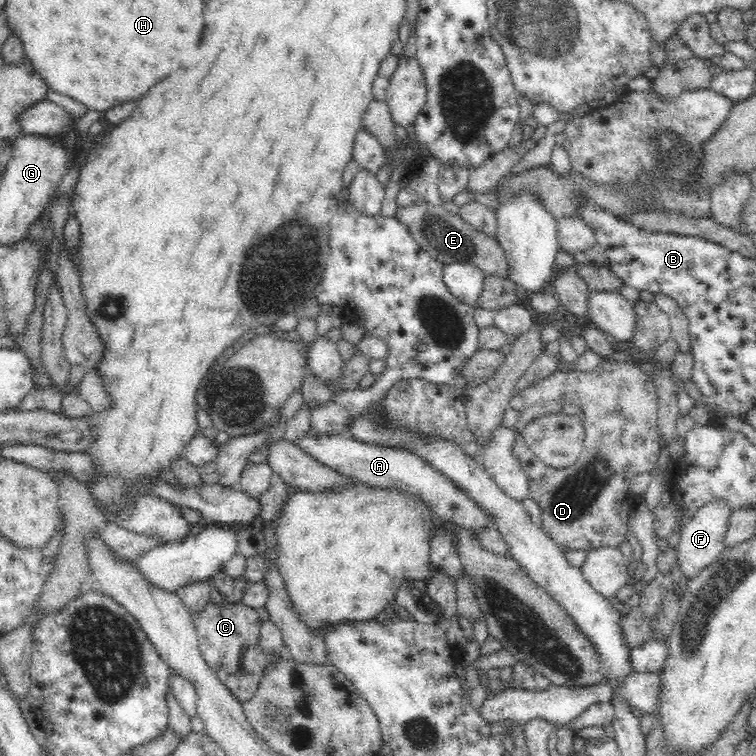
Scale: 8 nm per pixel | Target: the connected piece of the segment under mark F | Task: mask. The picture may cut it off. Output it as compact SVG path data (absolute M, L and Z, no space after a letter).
M725 498L710 500L710 502L700 506L699 510L694 512L680 528L677 564L688 580L698 576L698 573L714 562L727 547L724 542L725 532L728 530L729 518L733 510L734 508Z

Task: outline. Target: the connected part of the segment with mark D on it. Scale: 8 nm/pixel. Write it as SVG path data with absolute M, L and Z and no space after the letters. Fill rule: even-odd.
M611 359L609 361L601 360L596 366L596 369L592 370L592 372L585 372L580 370L563 372L560 371L560 369L557 369L556 371L552 372L552 374L550 374L548 378L541 378L538 379L536 382L531 383L524 390L520 391L519 394L523 398L523 410L520 412L519 419L513 426L515 432L514 455L516 455L516 458L519 460L522 472L524 472L524 474L526 474L526 476L528 477L528 484L530 487L529 496L533 498L542 509L541 524L545 526L545 532L549 534L552 540L561 549L565 547L587 552L589 550L597 549L600 547L619 547L622 542L627 540L627 534L630 533L630 531L628 531L629 527L627 526L626 522L629 521L629 515L631 514L631 511L633 510L633 507L635 505L635 496L633 496L631 490L629 489L631 478L635 474L652 472L652 470L654 470L654 467L657 465L658 456L660 455L661 434L658 426L659 402L657 395L657 386L654 384L653 375L650 371L650 368L639 365L636 362L618 362L614 359ZM564 406L571 406L573 410L575 410L575 408L582 408L579 416L585 416L584 422L582 422L585 432L583 450L582 453L579 455L578 460L572 466L566 468L548 467L542 461L538 460L538 458L534 457L531 451L526 447L525 440L523 439L523 430L524 428L526 428L526 425L530 421L534 421L539 419L540 417L551 415L554 413L563 414Z

